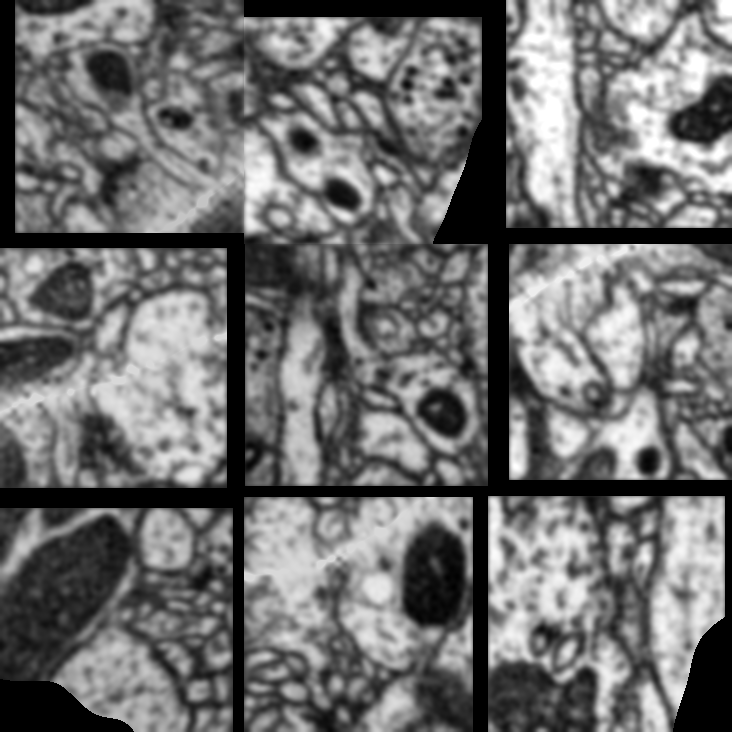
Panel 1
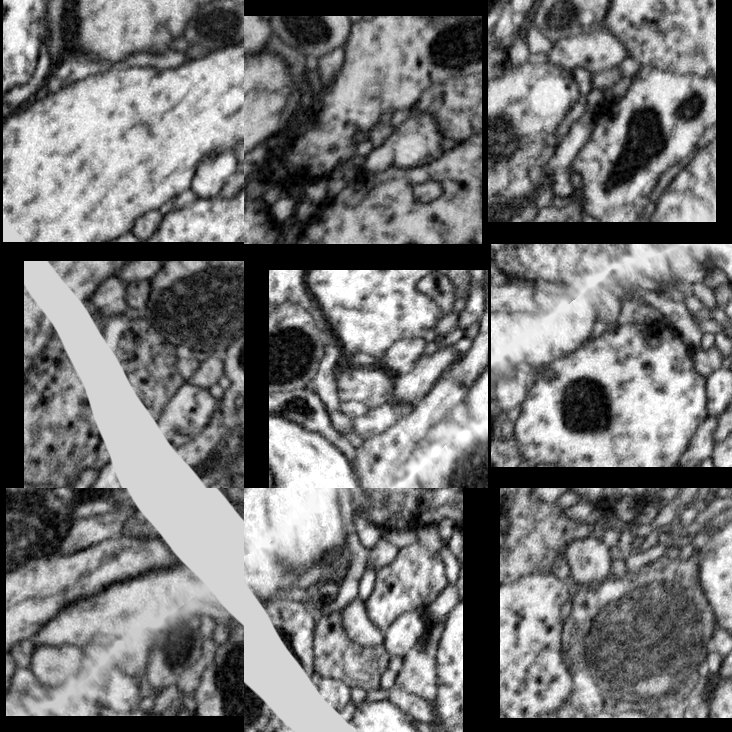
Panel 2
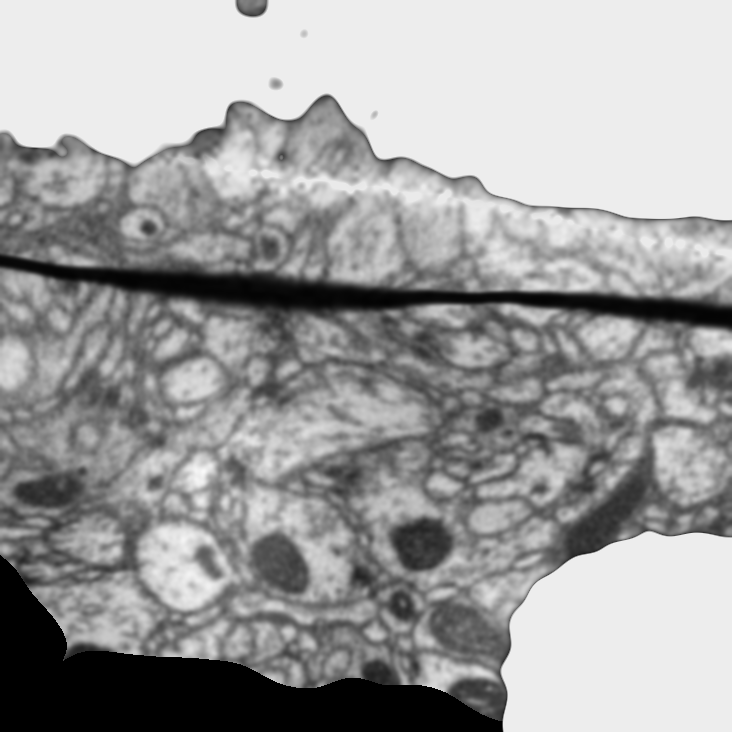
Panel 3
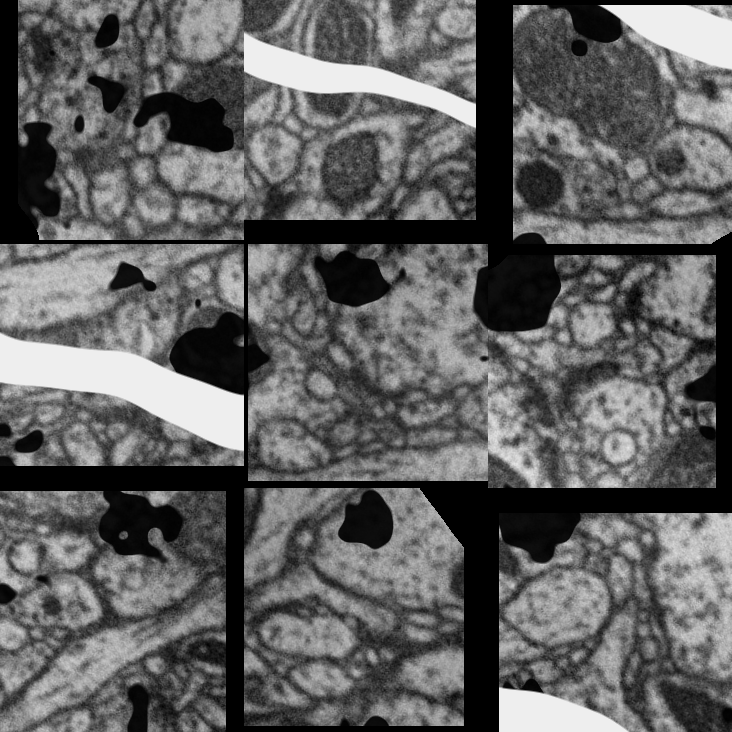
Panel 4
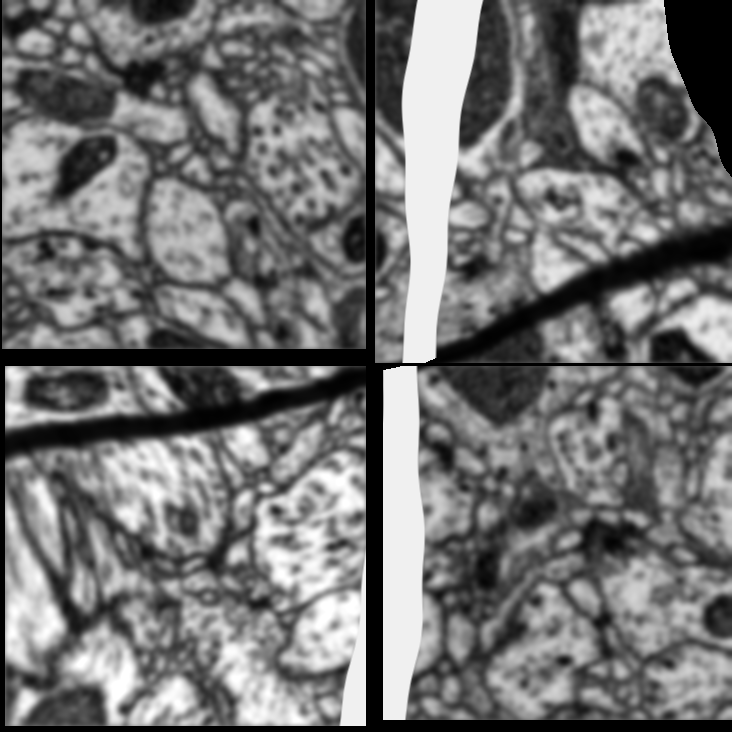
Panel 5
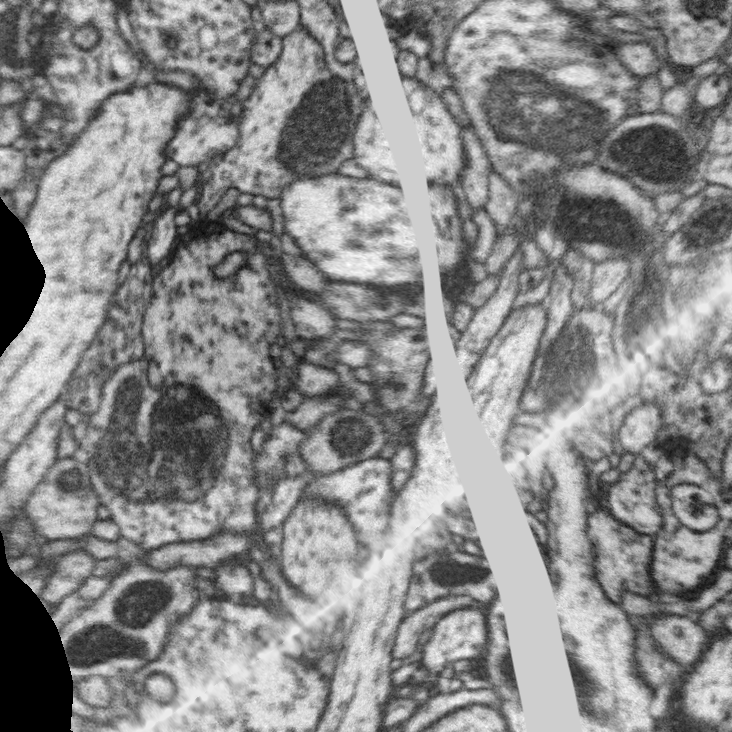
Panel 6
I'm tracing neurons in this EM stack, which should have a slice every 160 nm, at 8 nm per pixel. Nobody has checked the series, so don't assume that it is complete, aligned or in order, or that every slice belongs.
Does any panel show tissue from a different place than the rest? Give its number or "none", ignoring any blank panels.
3

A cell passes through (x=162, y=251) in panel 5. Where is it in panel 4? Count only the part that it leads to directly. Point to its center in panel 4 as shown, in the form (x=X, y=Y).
(x=568, y=606)

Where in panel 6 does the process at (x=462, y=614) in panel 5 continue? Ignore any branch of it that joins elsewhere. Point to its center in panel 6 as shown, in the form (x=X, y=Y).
(x=473, y=182)

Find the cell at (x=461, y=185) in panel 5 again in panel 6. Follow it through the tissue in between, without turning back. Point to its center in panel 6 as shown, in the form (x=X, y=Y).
(x=461, y=634)

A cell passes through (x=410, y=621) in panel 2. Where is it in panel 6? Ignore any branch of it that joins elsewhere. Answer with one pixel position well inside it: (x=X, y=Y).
(x=642, y=425)

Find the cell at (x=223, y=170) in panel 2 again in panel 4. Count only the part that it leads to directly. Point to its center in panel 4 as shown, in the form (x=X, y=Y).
(x=284, y=446)

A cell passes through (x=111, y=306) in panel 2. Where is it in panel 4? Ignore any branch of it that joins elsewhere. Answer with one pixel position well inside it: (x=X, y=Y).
(x=112, y=194)

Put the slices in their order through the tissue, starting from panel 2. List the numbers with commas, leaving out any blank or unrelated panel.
2, 4, 6, 1, 5

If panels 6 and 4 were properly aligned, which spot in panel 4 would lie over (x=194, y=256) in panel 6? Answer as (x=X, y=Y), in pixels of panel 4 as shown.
(x=386, y=373)

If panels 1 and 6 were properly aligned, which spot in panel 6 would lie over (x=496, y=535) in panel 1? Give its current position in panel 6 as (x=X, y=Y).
(x=236, y=294)

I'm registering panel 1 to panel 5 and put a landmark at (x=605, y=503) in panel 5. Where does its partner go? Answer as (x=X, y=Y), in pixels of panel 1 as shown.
(x=190, y=70)

